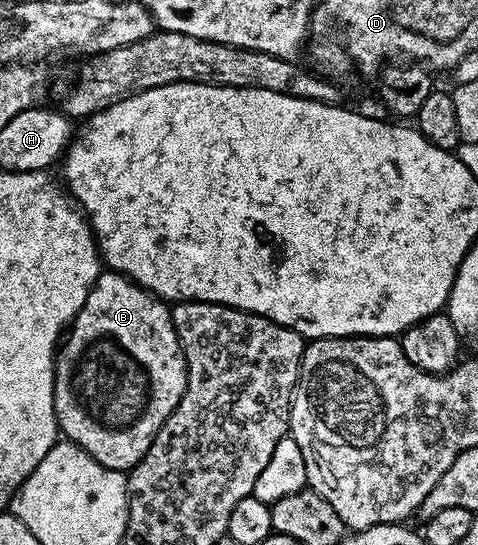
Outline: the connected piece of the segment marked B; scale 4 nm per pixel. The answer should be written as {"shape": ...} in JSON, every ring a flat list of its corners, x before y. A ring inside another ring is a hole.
{"shape":[[100,272,99,278,93,283,93,287,81,307,81,311,77,311,77,315,72,319,55,354,55,418,59,424,60,434,71,443,79,445,93,460,104,467,130,471,143,458,145,451,149,451,157,431,177,407,186,386,187,360,183,357,183,348,177,339,177,331,173,327,170,308,155,294,142,289,140,285,135,284,131,278,124,277,122,273]]}

